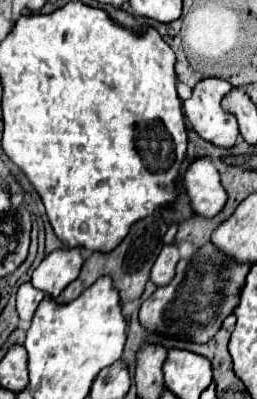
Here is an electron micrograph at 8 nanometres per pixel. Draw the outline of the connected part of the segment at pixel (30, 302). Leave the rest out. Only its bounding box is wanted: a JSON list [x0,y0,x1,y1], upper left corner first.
[16,283,44,323]

